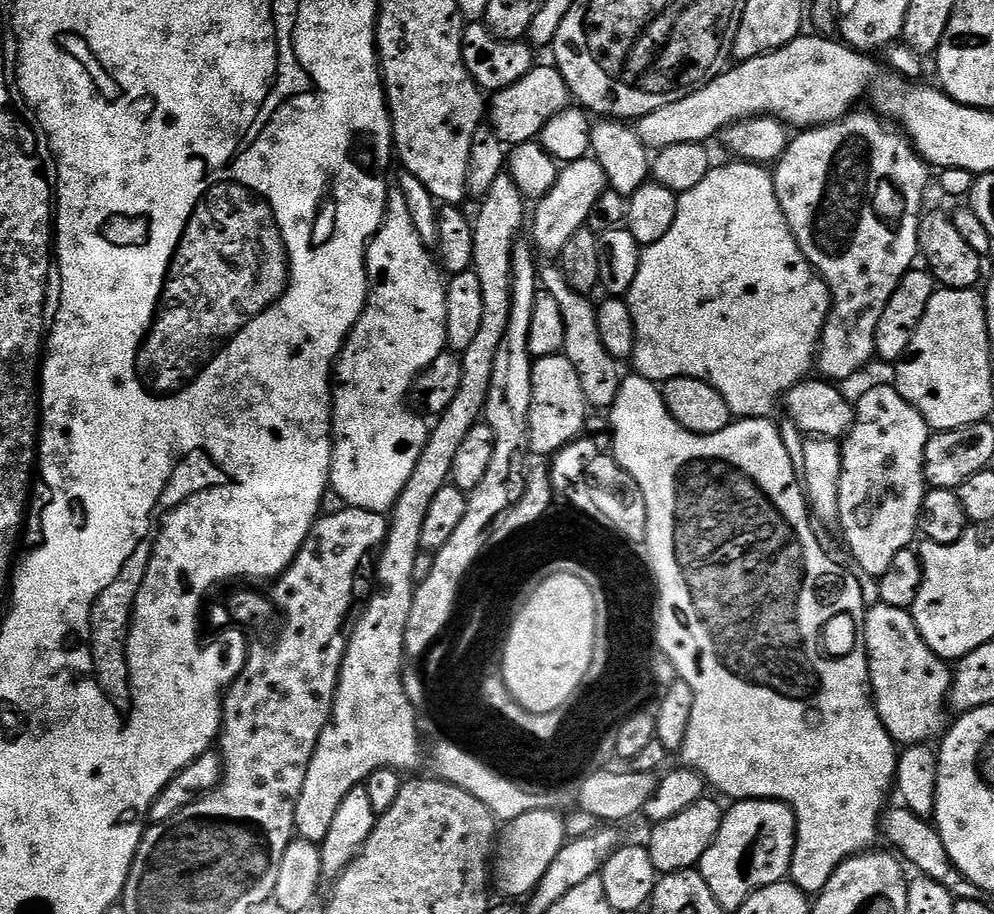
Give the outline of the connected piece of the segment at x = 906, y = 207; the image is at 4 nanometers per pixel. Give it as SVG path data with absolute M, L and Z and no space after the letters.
M853 110L832 124L821 124L819 128L806 128L799 134L793 135L788 141L788 149L774 164L776 193L782 214L794 234L802 254L811 262L812 269L824 279L828 292L832 295L832 310L828 313L828 320L824 324L824 333L820 336L820 347L814 365L815 371L829 382L841 382L840 380L848 380L851 376L858 375L876 356L878 318L882 318L882 310L886 310L886 302L890 302L894 290L898 290L898 282L902 282L906 273L913 271L915 264L912 263L918 260L920 251L918 230L920 229L922 209L925 207L925 205L923 206L924 191L928 188L928 172L930 173L930 165L916 153L911 140L893 121L881 118L872 110L860 111Z

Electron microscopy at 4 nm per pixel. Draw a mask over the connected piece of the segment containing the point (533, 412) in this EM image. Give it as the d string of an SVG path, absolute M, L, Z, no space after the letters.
M563 354L542 356L532 366L532 401L528 415L528 447L540 456L551 457L581 435L590 406L582 394L578 370Z

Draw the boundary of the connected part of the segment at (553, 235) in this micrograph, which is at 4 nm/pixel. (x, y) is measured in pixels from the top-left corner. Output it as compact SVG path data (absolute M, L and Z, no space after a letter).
M585 158L583 160L574 160L565 163L560 168L558 178L554 182L554 186L544 197L535 205L536 213L531 213L530 228L532 224L531 243L534 245L535 251L544 258L559 257L561 250L566 246L566 242L570 242L570 238L574 238L577 230L585 227L590 218L590 210L594 210L594 202L598 202L600 195L608 188L608 179L602 170L602 166L594 158Z

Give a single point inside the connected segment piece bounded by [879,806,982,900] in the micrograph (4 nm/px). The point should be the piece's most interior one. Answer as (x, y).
(918, 840)

